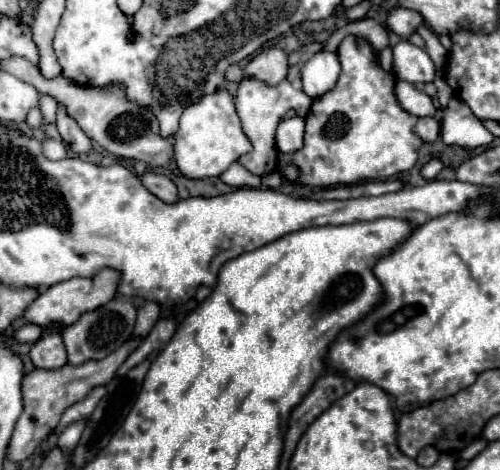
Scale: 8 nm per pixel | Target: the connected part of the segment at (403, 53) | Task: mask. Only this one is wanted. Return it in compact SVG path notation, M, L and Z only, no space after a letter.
M401 40L399 44L393 46L393 72L399 80L411 84L433 82L437 76L435 66L427 52L417 48L409 40Z

